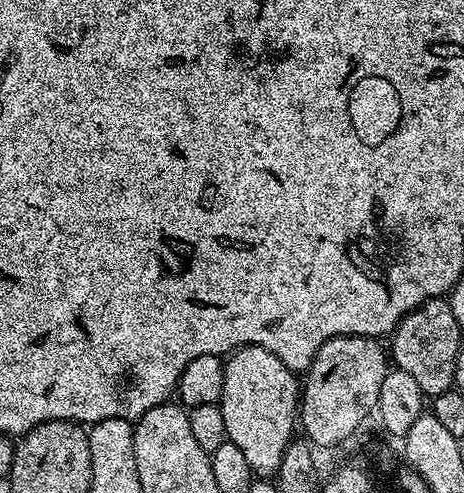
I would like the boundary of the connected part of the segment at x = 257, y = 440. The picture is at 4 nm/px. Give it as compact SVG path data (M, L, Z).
M239 347L237 351L231 351L224 363L224 389L220 406L224 413L224 429L226 438L244 458L258 477L277 476L280 469L280 461L284 461L284 449L295 438L296 412L300 407L300 379L295 372L286 368L284 361L263 347Z

